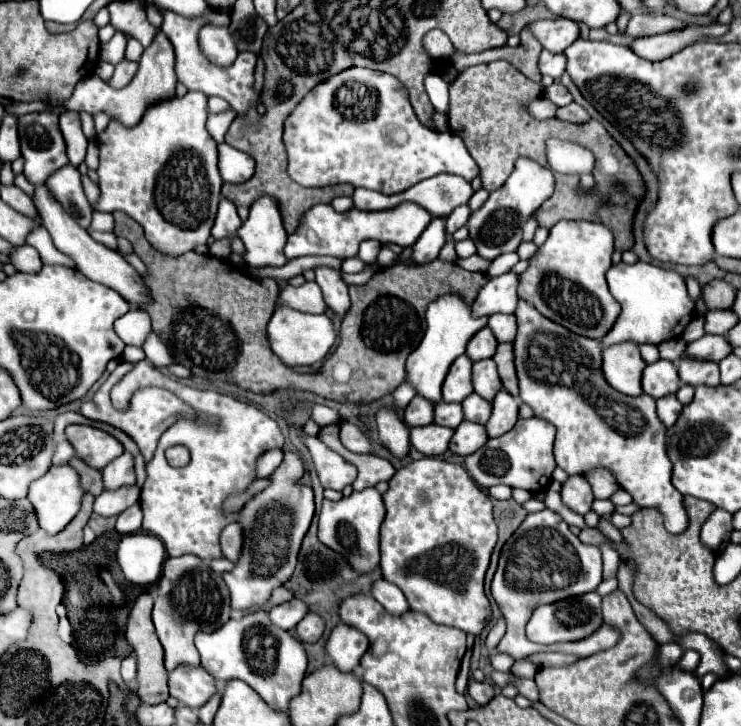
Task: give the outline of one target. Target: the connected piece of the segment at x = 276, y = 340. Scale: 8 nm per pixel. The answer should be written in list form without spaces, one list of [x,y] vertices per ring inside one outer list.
[[[278,308],[268,324],[268,338],[274,354],[288,366],[312,366],[314,362],[324,360],[330,348],[336,342],[336,330],[332,320],[326,314],[308,314],[294,308]]]

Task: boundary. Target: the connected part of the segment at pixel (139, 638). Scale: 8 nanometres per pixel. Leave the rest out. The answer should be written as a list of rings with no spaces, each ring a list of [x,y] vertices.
[[[142,592],[134,602],[134,608],[128,618],[128,628],[126,628],[126,640],[138,654],[138,688],[136,688],[136,692],[144,704],[166,702],[166,698],[170,696],[168,694],[168,670],[164,670],[164,650],[162,650],[162,644],[158,642],[154,624],[152,624],[152,606],[154,606],[152,594]]]

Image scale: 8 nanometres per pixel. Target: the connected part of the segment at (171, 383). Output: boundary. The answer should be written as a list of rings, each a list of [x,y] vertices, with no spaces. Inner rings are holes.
[[[148,360],[136,362],[134,368],[124,376],[122,382],[118,382],[112,390],[112,402],[116,408],[126,408],[130,396],[134,394],[134,390],[144,388],[144,386],[162,386],[170,392],[174,392],[182,402],[186,402],[192,410],[196,410],[198,418],[180,418],[176,420],[160,438],[158,448],[154,458],[148,462],[146,470],[148,470],[148,478],[141,487],[140,506],[143,511],[142,528],[154,536],[158,536],[164,546],[168,556],[182,556],[182,554],[196,554],[202,560],[214,560],[214,558],[224,558],[222,550],[220,550],[220,532],[224,530],[224,526],[228,526],[230,522],[238,520],[240,512],[226,512],[224,510],[224,502],[228,496],[232,494],[242,494],[248,490],[248,486],[256,480],[256,460],[258,456],[262,456],[266,450],[272,448],[282,448],[284,446],[284,436],[280,432],[280,426],[276,424],[276,420],[272,420],[270,416],[266,416],[262,410],[258,410],[252,404],[244,404],[232,396],[226,394],[218,394],[214,390],[196,390],[190,388],[186,384],[180,384],[176,380],[172,380],[170,376],[166,376],[168,372],[152,366]],[[210,418],[216,418],[216,424],[208,424]],[[182,444],[190,450],[190,462],[182,468],[174,468],[168,464],[164,452],[170,446]]]

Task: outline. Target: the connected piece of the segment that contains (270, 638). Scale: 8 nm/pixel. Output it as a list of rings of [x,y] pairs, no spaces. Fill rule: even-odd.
[[[252,612],[240,620],[230,618],[214,632],[198,632],[196,648],[202,656],[202,666],[218,682],[228,682],[230,678],[244,680],[274,710],[288,710],[290,698],[300,692],[300,684],[308,666],[304,644],[296,640],[292,632],[278,630],[278,626],[270,622],[268,612]]]

